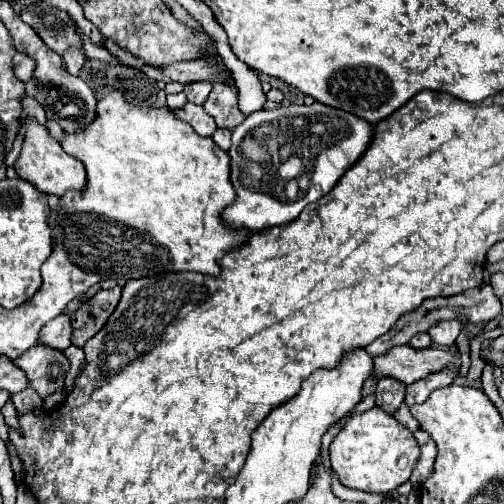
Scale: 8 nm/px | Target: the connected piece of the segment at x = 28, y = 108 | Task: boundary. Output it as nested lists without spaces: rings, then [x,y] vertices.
[[[29,94],[21,96],[21,108],[23,108],[25,116],[33,116],[39,124],[45,124],[45,120],[47,120],[45,110],[43,110],[43,106],[33,96],[29,96]]]

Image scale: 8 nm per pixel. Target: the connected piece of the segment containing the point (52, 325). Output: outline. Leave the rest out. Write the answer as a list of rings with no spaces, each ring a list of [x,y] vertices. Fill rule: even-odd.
[[[61,314],[59,318],[45,324],[45,328],[41,328],[39,344],[55,348],[55,350],[65,350],[65,348],[69,348],[69,334],[71,334],[69,316]]]

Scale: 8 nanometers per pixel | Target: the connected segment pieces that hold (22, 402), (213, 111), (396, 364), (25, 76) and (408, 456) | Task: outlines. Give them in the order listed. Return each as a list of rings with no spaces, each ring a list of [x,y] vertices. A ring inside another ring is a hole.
[[[25,388],[23,392],[11,394],[11,402],[13,402],[13,406],[15,406],[15,410],[17,410],[19,414],[27,414],[27,412],[31,412],[33,408],[43,406],[43,400],[39,398],[39,394],[37,394],[33,388]]]
[[[215,82],[203,108],[219,128],[233,130],[245,120],[245,116],[239,112],[238,92],[233,84]]]
[[[397,346],[385,352],[383,356],[373,356],[373,376],[391,376],[403,384],[413,384],[415,380],[425,378],[431,372],[453,366],[453,356],[459,358],[459,354],[435,346],[429,346],[425,350]]]
[[[15,54],[13,56],[13,72],[17,76],[17,80],[21,82],[29,82],[35,70],[35,62],[27,56],[27,54]]]
[[[375,406],[363,414],[349,416],[349,420],[331,442],[329,460],[343,486],[363,492],[393,494],[397,486],[409,480],[419,460],[419,446],[403,424]]]

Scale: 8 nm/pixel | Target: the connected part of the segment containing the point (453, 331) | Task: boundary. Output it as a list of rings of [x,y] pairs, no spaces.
[[[441,320],[433,328],[429,328],[427,334],[439,346],[453,346],[459,330],[461,330],[461,324],[457,320]]]

